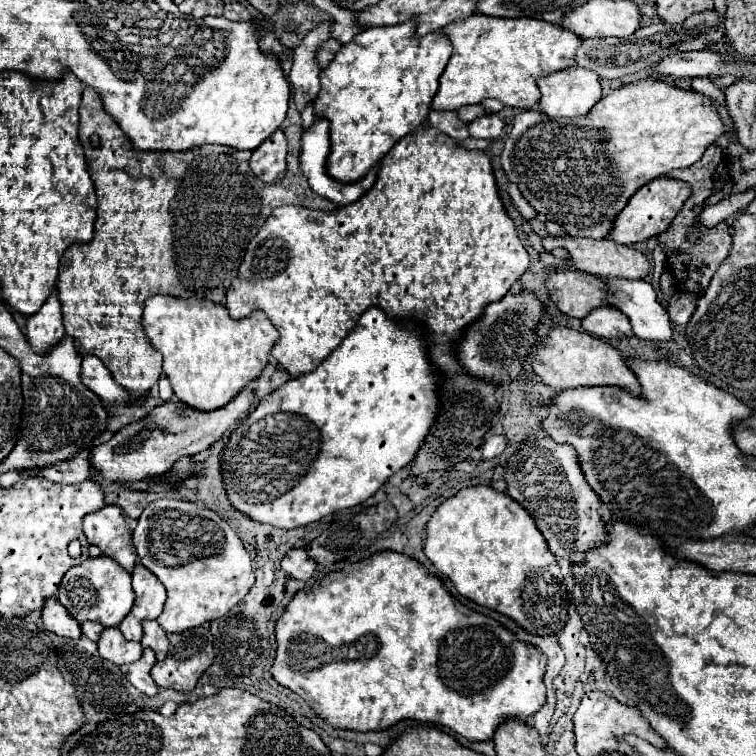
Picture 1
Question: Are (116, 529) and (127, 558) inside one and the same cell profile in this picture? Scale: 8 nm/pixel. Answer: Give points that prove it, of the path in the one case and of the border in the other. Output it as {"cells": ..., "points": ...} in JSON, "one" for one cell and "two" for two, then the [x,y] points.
{"cells":"one","points":[[126,540]]}

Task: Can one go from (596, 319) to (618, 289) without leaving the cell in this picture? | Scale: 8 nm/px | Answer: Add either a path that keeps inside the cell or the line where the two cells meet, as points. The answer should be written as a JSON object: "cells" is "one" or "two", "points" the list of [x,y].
{"cells":"two","points":[[608,305],[611,305],[613,308],[618,308],[629,319],[634,335]]}

